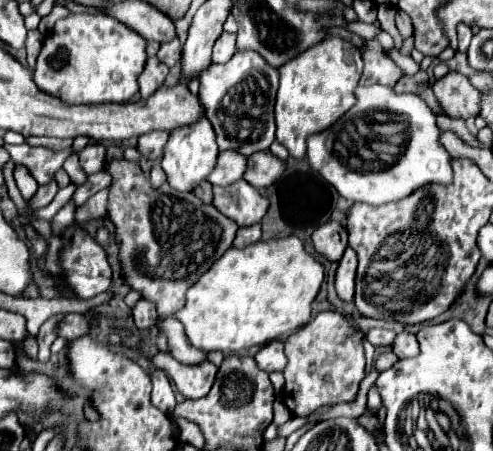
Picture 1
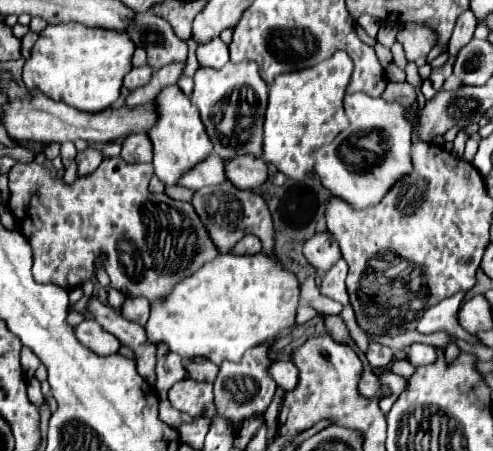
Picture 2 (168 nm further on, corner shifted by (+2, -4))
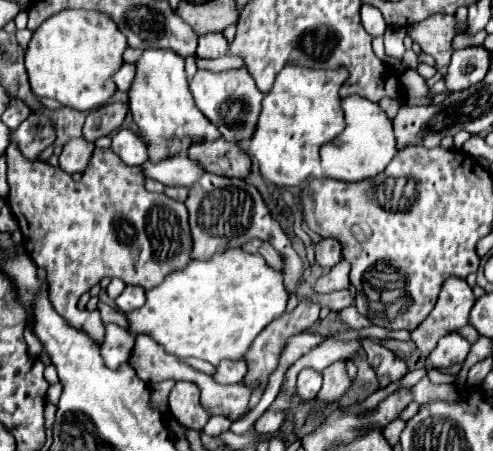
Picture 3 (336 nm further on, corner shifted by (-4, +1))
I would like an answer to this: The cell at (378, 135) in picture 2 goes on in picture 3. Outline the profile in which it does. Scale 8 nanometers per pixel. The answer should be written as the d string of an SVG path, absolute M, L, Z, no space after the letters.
M358 94L342 100L346 114L346 130L332 142L320 148L322 156L322 174L326 178L334 178L340 182L360 182L366 178L374 178L382 174L388 162L396 156L396 136L392 130L392 120L380 108L380 104L370 102Z

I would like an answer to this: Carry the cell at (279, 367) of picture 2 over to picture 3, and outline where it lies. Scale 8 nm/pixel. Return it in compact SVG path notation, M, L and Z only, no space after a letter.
M312 368L300 370L298 380L296 380L296 394L298 394L298 398L312 400L318 394L320 386L322 386L322 376L316 370L312 370Z

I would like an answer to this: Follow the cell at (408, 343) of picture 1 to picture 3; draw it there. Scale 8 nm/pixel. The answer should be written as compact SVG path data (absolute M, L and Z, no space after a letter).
M452 332L438 340L436 348L428 354L428 362L438 370L440 368L446 370L454 364L462 364L466 360L468 352L470 352L470 344L456 332Z

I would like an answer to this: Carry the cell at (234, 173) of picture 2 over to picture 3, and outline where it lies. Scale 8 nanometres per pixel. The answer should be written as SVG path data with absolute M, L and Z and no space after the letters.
M224 138L216 142L196 142L196 146L192 146L192 150L188 152L190 158L196 158L204 166L204 170L212 174L246 178L252 170L250 156L238 146L224 142Z

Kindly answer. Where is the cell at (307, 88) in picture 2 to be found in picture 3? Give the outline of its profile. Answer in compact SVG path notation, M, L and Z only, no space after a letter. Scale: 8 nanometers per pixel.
M286 66L272 86L272 90L264 96L260 122L256 126L256 136L250 144L250 156L260 164L262 178L274 182L278 186L300 186L304 184L320 164L318 150L324 142L338 138L346 128L346 118L342 110L342 98L338 94L340 86L346 82L348 70L344 66L334 70L324 68L302 68L302 66Z

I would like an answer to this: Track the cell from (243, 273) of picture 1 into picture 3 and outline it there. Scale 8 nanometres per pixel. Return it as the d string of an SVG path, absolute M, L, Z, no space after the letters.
M228 248L220 254L214 254L208 260L192 260L186 270L178 270L168 274L164 282L146 292L146 304L128 318L128 330L132 334L150 334L156 342L178 358L194 356L206 360L210 364L218 364L220 360L240 358L246 354L254 338L276 318L286 312L288 304L288 290L282 284L282 274L266 264L260 254L244 252L242 248Z

